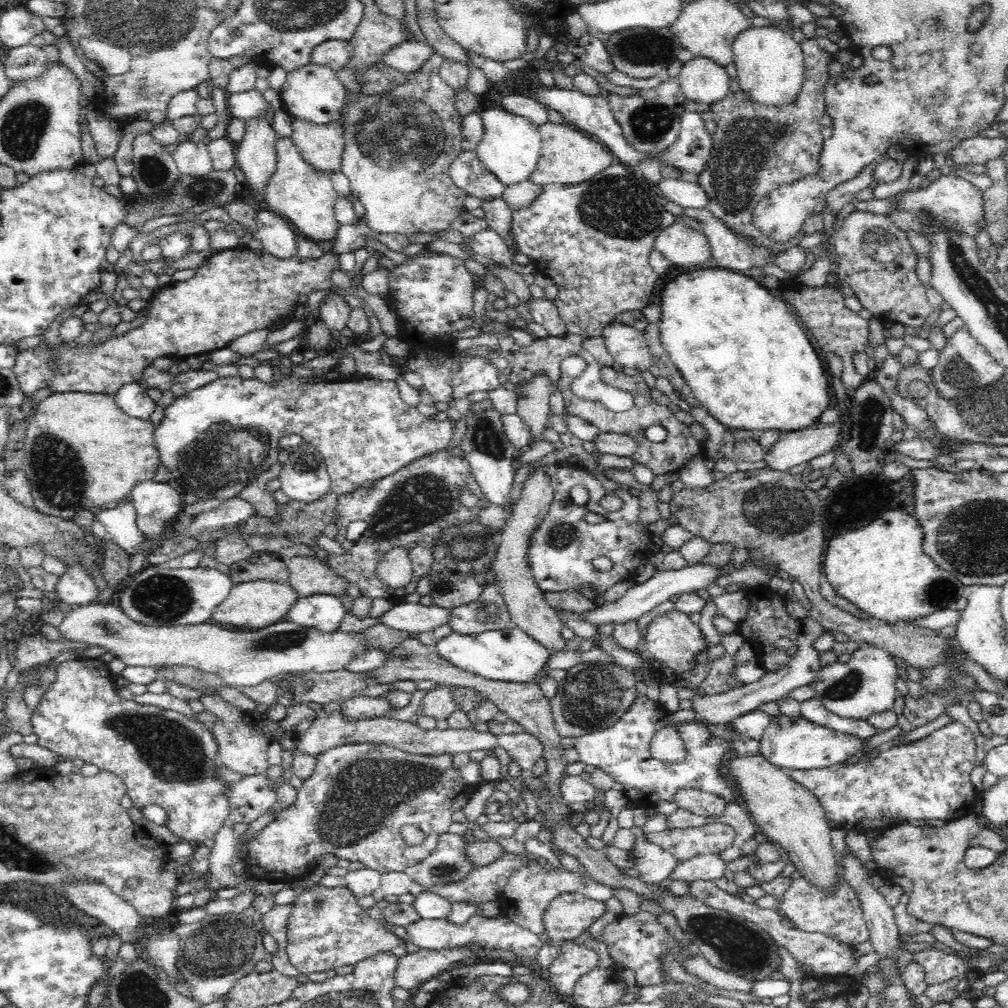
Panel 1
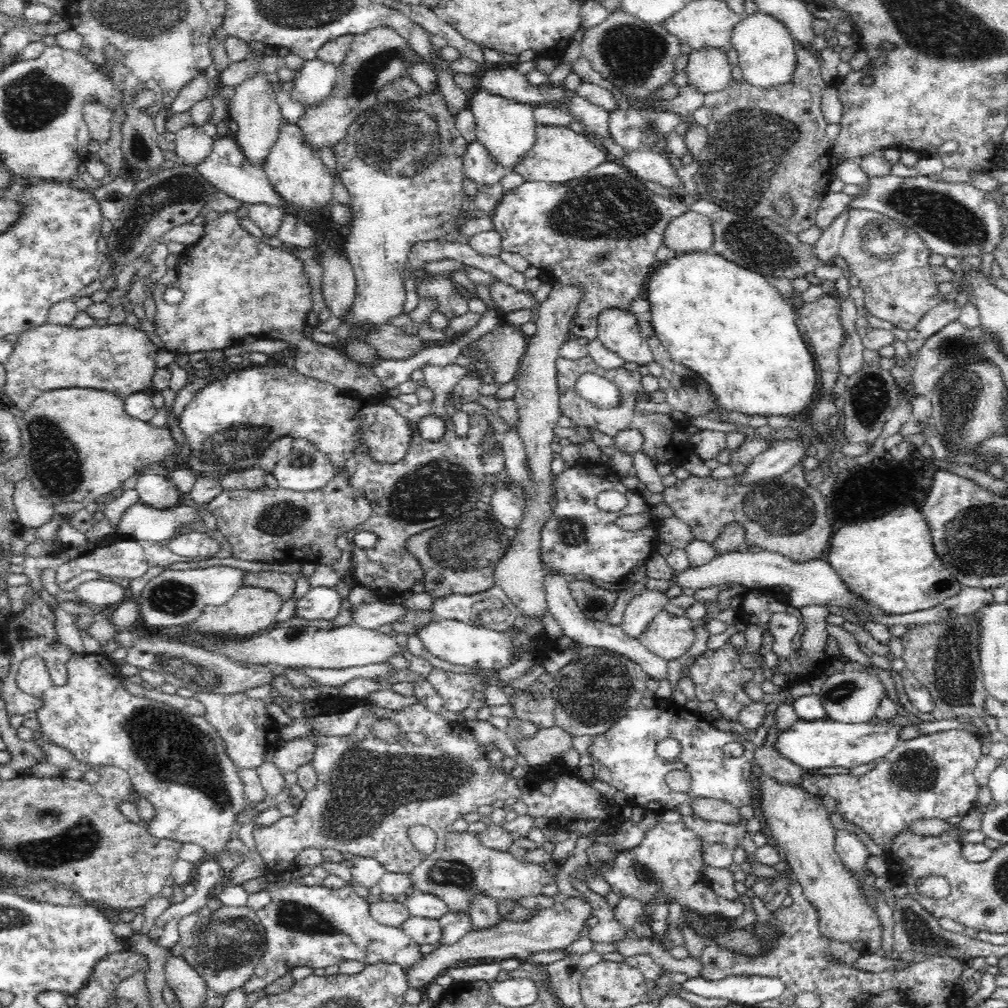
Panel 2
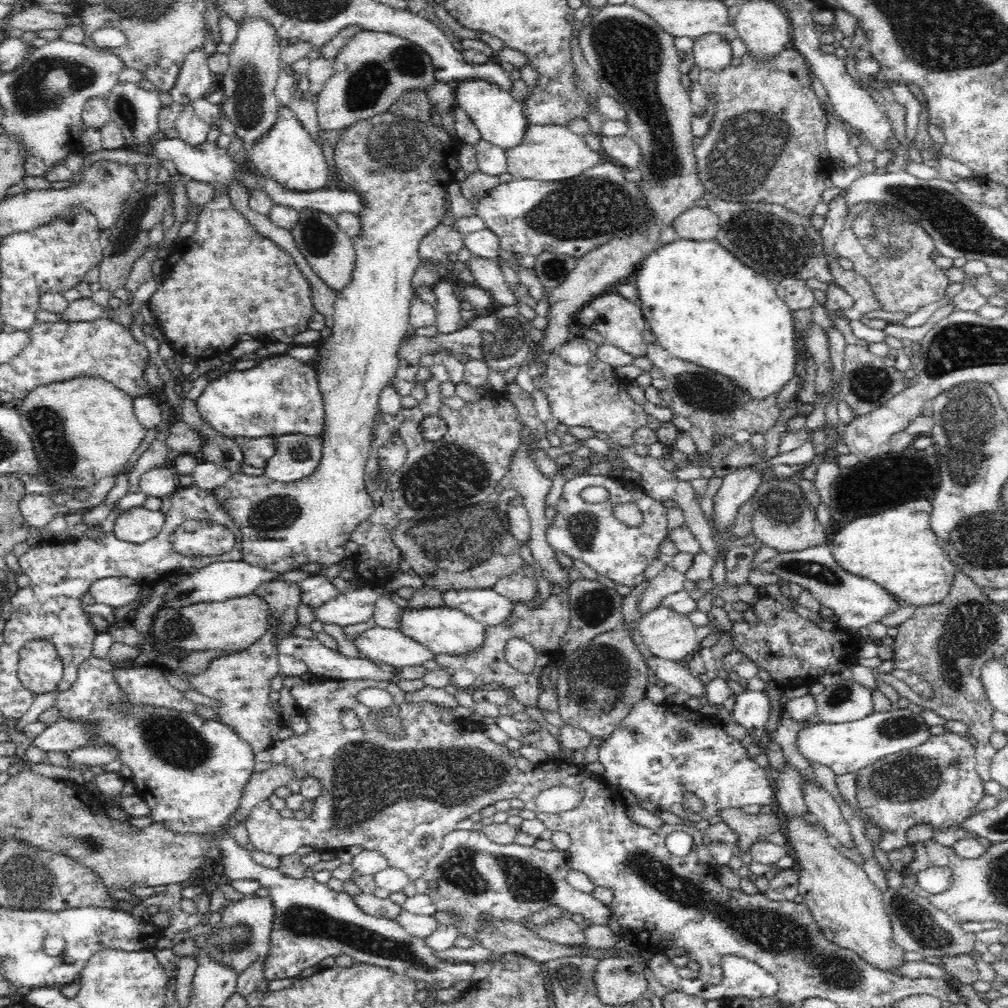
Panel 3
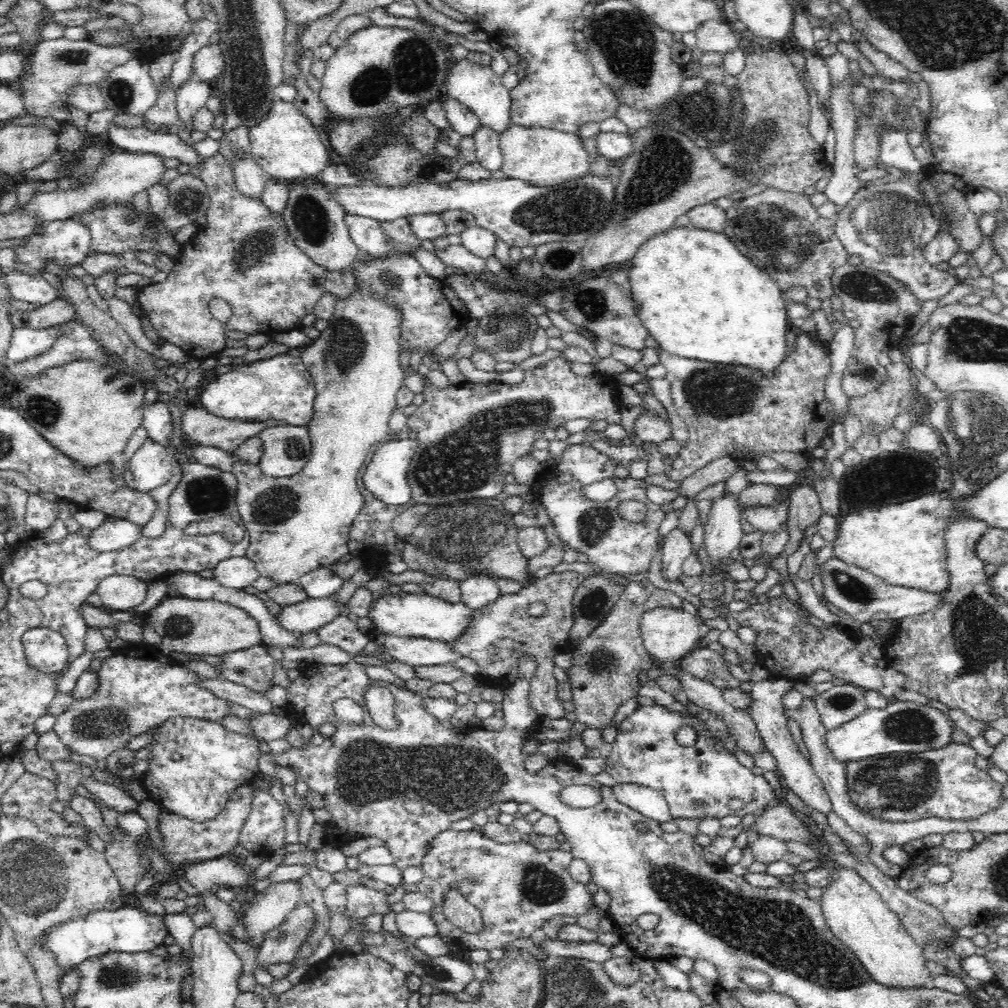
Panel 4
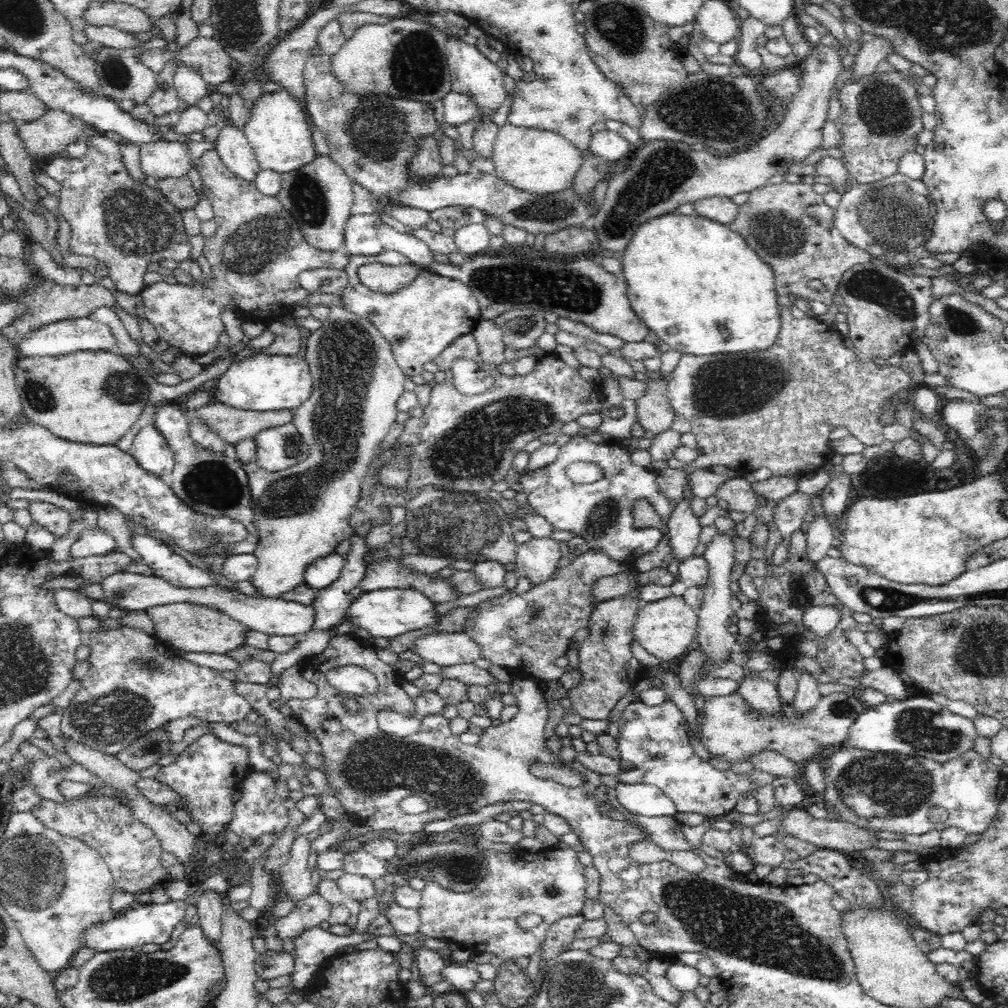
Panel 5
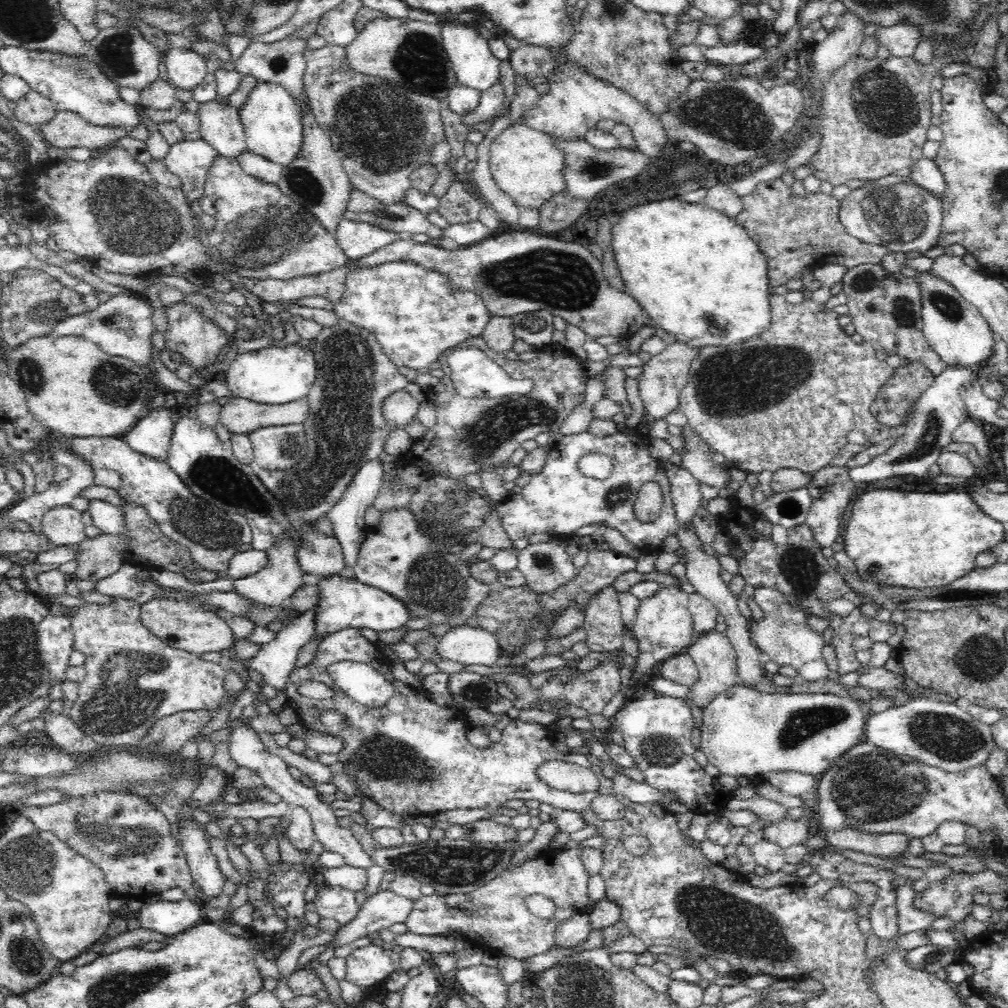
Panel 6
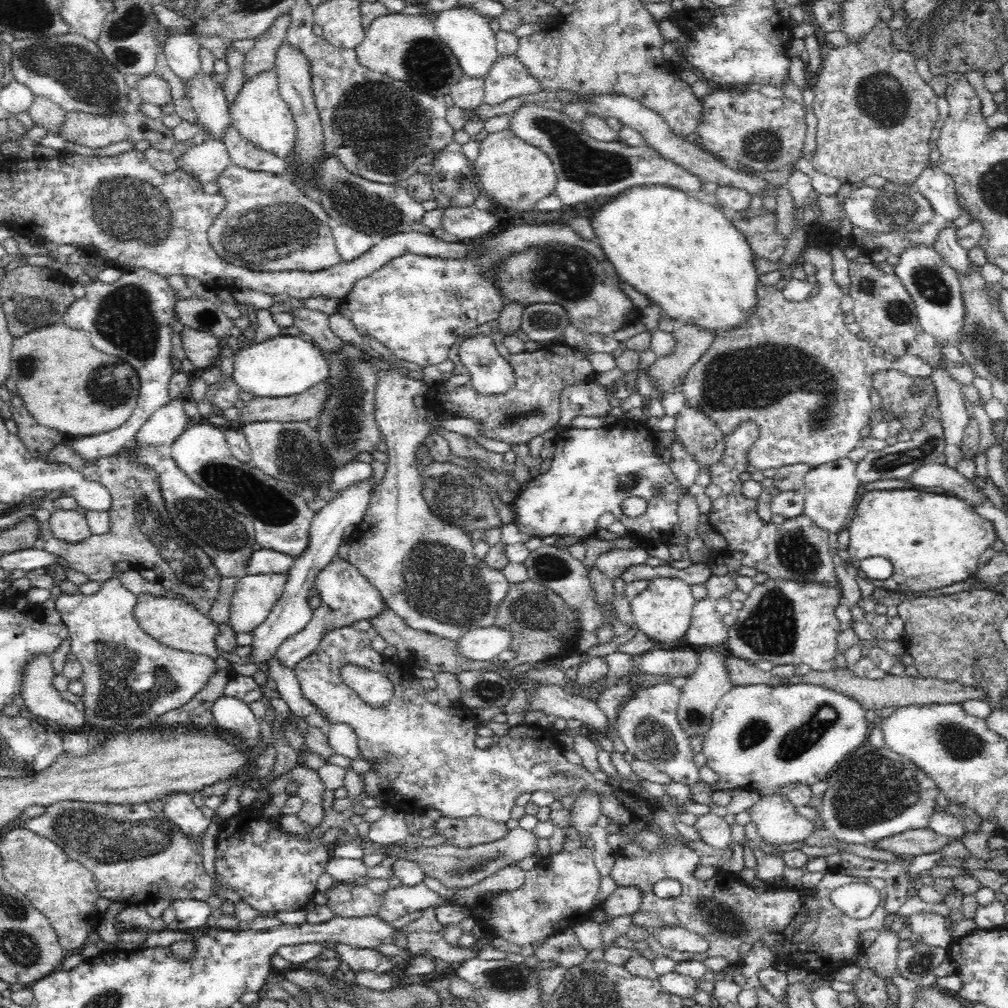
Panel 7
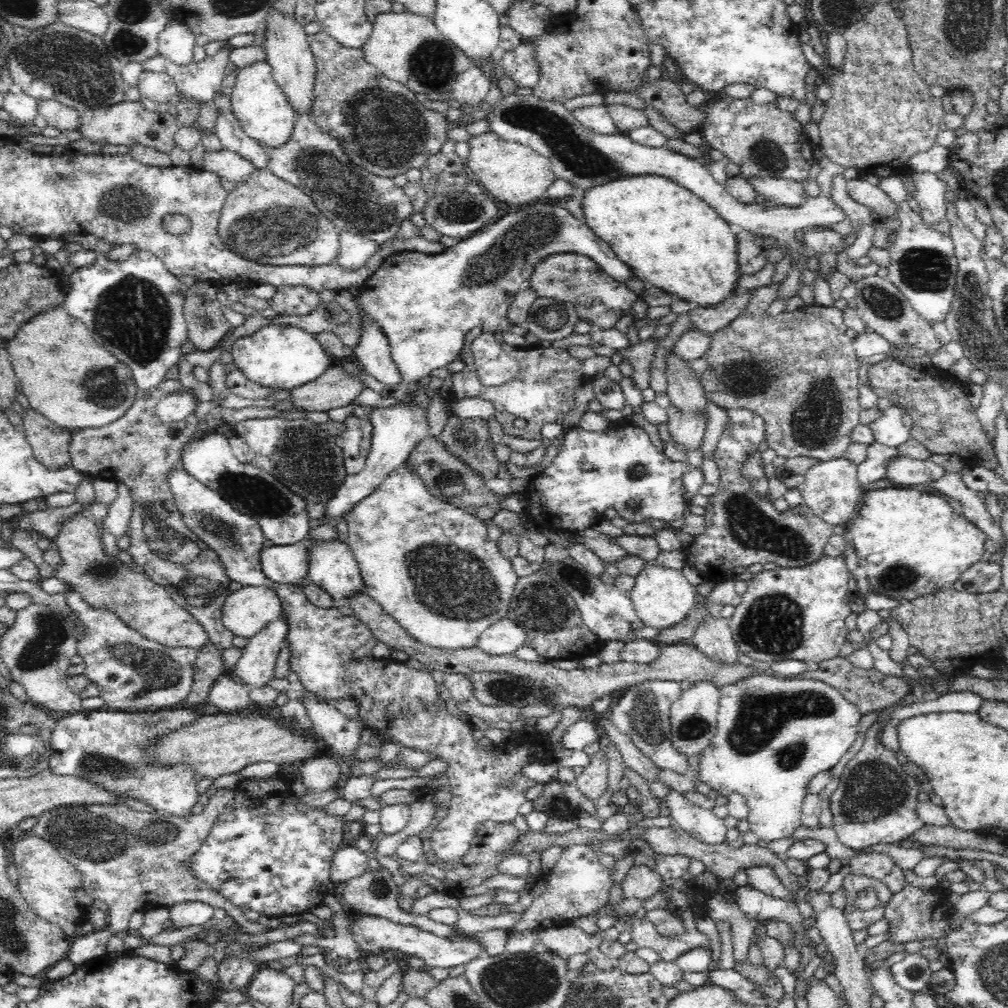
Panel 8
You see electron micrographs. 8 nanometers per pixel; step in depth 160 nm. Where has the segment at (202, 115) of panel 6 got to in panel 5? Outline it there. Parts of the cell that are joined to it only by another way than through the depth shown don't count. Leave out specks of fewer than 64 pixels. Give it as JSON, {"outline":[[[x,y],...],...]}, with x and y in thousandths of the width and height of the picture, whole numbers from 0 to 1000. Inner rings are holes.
{"outline":[[[227,118],[225,122],[217,126],[217,133],[213,141],[213,148],[217,156],[222,160],[222,163],[232,171],[232,174],[242,180],[251,181],[259,165],[243,136],[242,130],[240,128],[234,128],[234,124]]]}

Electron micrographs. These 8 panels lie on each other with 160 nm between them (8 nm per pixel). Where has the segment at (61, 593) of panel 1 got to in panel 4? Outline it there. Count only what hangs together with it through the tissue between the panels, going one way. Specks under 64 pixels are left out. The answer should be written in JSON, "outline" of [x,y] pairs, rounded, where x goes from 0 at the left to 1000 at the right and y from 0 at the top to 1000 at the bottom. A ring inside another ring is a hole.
{"outline":[[[113,569],[100,575],[95,587],[107,603],[131,606],[145,595],[147,578],[132,571]]]}

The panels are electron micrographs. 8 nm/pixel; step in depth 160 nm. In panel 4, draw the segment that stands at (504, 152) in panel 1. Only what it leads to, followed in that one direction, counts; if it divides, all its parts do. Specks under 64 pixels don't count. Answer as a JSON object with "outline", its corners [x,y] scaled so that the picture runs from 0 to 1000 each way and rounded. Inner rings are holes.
{"outline":[[[466,59],[449,60],[445,66],[441,81],[441,96],[451,97],[455,102],[466,108],[474,116],[476,123],[497,134],[505,127],[507,115],[508,91],[498,84],[497,75],[490,72],[485,65],[478,65]]]}

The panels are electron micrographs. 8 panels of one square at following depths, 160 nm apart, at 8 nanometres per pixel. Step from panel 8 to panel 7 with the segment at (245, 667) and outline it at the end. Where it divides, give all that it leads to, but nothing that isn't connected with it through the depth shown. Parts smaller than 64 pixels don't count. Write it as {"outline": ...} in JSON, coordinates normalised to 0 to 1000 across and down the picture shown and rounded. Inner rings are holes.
{"outline":[[[367,466],[367,469],[359,474],[360,477],[344,482],[340,487],[332,491],[327,490],[328,493],[325,495],[325,500],[313,509],[308,524],[307,541],[298,553],[293,554],[292,560],[286,567],[287,573],[282,580],[278,595],[266,608],[264,615],[249,627],[251,631],[248,639],[250,657],[254,657],[254,659],[268,657],[277,641],[287,631],[300,625],[310,613],[311,603],[306,599],[307,585],[313,581],[313,573],[315,571],[315,568],[332,555],[337,540],[343,536],[341,534],[341,525],[343,523],[351,524],[358,518],[371,489],[370,472],[371,469]]]}

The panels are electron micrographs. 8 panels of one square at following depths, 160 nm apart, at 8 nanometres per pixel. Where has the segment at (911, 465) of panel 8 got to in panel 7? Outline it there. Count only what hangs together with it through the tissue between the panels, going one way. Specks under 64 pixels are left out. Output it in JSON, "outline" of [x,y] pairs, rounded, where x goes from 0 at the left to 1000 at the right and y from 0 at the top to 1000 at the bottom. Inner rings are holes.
{"outline":[[[938,460],[912,462],[900,475],[909,482],[933,482],[963,501],[981,497],[976,493],[974,485],[960,477],[960,473]]]}

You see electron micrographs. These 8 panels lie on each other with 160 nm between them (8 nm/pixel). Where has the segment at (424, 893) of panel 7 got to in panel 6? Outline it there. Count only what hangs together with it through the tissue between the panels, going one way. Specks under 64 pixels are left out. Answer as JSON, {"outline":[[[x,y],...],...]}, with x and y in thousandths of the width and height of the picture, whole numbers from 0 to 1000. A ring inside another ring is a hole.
{"outline":[[[387,882],[375,884],[362,893],[351,913],[338,918],[322,939],[327,940],[330,937],[331,940],[337,940],[369,925],[385,922],[389,917],[399,917],[411,896],[411,893],[397,890]]]}

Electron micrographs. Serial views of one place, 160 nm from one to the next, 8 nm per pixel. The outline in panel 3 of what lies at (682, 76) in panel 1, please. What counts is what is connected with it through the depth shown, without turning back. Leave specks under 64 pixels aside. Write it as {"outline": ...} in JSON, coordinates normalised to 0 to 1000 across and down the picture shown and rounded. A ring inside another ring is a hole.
{"outline":[[[710,33],[699,34],[688,40],[688,53],[688,63],[694,68],[704,68],[709,72],[724,64],[727,58],[725,41],[716,39]]]}

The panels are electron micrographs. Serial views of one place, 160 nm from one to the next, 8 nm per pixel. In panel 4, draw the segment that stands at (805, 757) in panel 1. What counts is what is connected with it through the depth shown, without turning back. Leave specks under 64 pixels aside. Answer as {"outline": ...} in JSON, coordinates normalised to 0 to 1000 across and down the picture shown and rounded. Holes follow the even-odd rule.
{"outline":[[[884,693],[875,703],[859,702],[844,716],[821,725],[817,735],[825,752],[839,759],[841,756],[853,756],[871,749],[913,747],[919,744],[935,743],[945,736],[946,722],[946,714],[942,712],[938,703],[931,699],[915,699]]]}

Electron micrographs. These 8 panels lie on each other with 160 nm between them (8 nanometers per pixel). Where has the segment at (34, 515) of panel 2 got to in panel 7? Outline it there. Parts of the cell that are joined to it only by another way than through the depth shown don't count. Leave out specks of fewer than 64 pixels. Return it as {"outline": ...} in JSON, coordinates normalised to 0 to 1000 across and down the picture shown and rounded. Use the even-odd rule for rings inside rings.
{"outline":[[[51,505],[47,522],[56,535],[63,538],[81,538],[91,531],[85,511],[76,508],[75,505]]]}

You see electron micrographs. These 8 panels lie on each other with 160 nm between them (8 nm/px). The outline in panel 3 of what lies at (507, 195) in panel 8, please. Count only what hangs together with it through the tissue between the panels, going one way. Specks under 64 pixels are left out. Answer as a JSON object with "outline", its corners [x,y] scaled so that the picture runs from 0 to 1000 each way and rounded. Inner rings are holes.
{"outline":[[[525,123],[517,143],[501,150],[503,170],[508,175],[538,181],[566,178],[591,165],[596,157],[595,152],[585,148],[578,135],[569,133],[562,124],[554,123]]]}

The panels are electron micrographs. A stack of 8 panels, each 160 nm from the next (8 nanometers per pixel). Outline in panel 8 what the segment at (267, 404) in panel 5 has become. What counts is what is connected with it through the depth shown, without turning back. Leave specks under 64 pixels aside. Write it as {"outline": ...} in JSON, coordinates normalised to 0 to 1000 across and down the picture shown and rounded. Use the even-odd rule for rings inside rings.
{"outline":[[[262,323],[249,333],[238,334],[230,342],[229,350],[235,366],[262,386],[292,387],[315,377],[332,356],[306,329],[294,323]]]}

